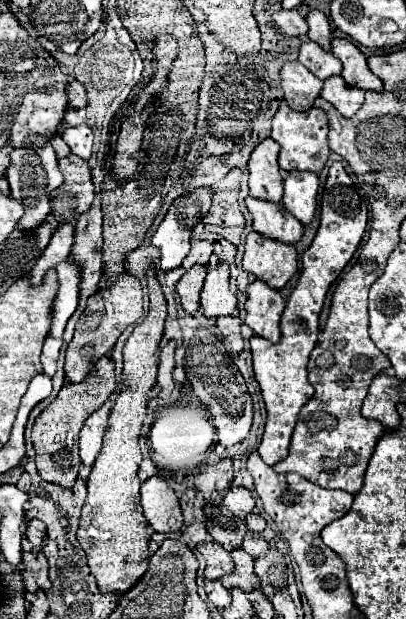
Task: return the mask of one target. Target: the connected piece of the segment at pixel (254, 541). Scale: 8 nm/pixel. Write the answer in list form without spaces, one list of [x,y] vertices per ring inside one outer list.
[[[247,531],[247,533],[245,533],[245,539],[243,539],[241,549],[243,549],[245,553],[249,553],[251,557],[259,557],[263,551],[267,551],[267,549],[269,549],[269,545],[267,545],[267,541],[265,541],[259,533]]]

